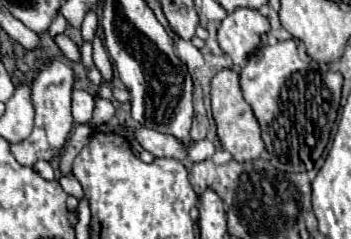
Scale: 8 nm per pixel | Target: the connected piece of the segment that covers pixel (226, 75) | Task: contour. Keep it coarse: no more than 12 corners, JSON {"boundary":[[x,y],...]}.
{"boundary":[[234,70],[212,80],[212,114],[236,162],[264,152]]}

